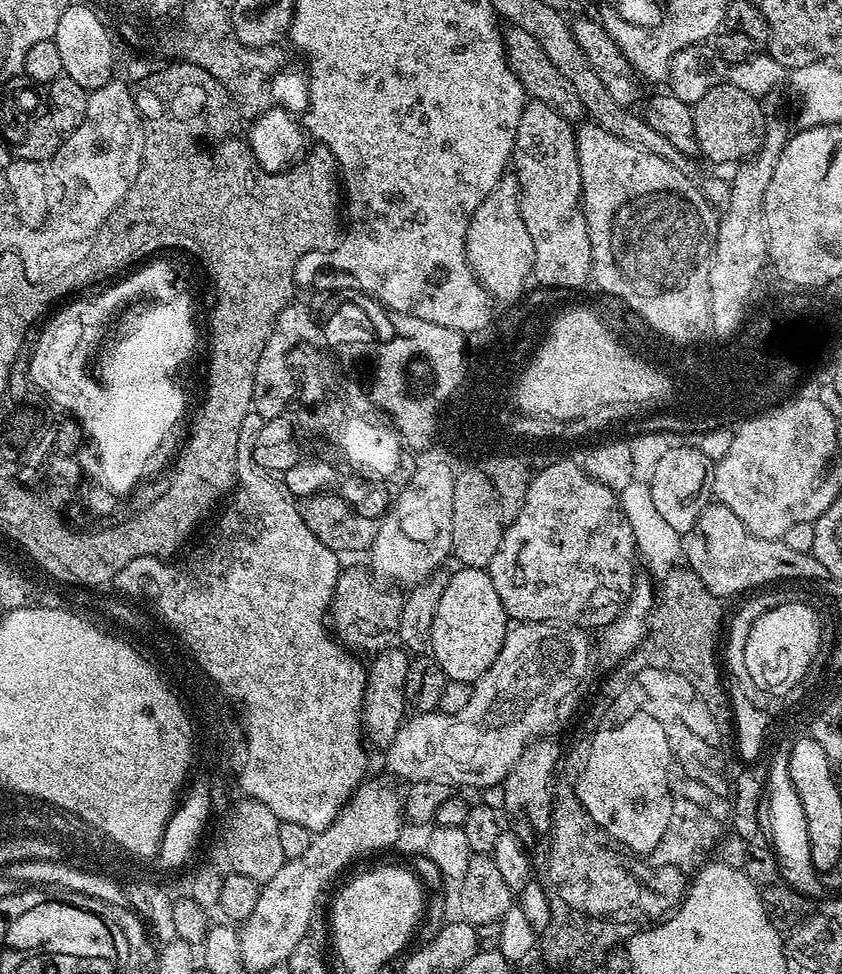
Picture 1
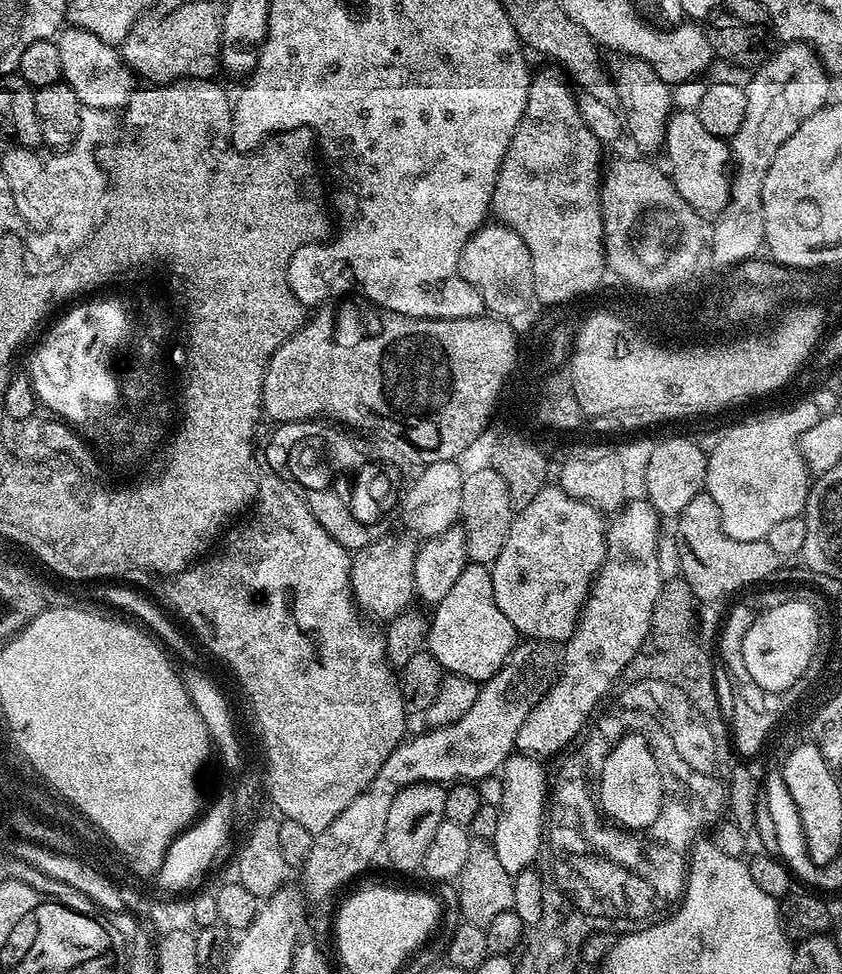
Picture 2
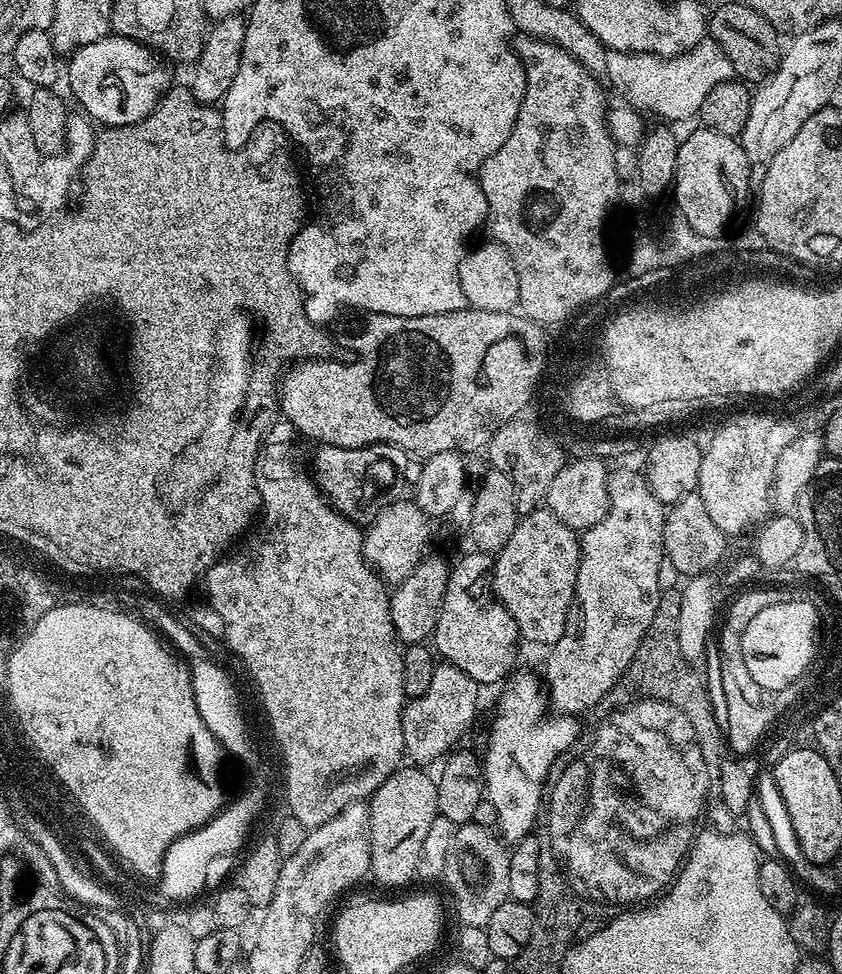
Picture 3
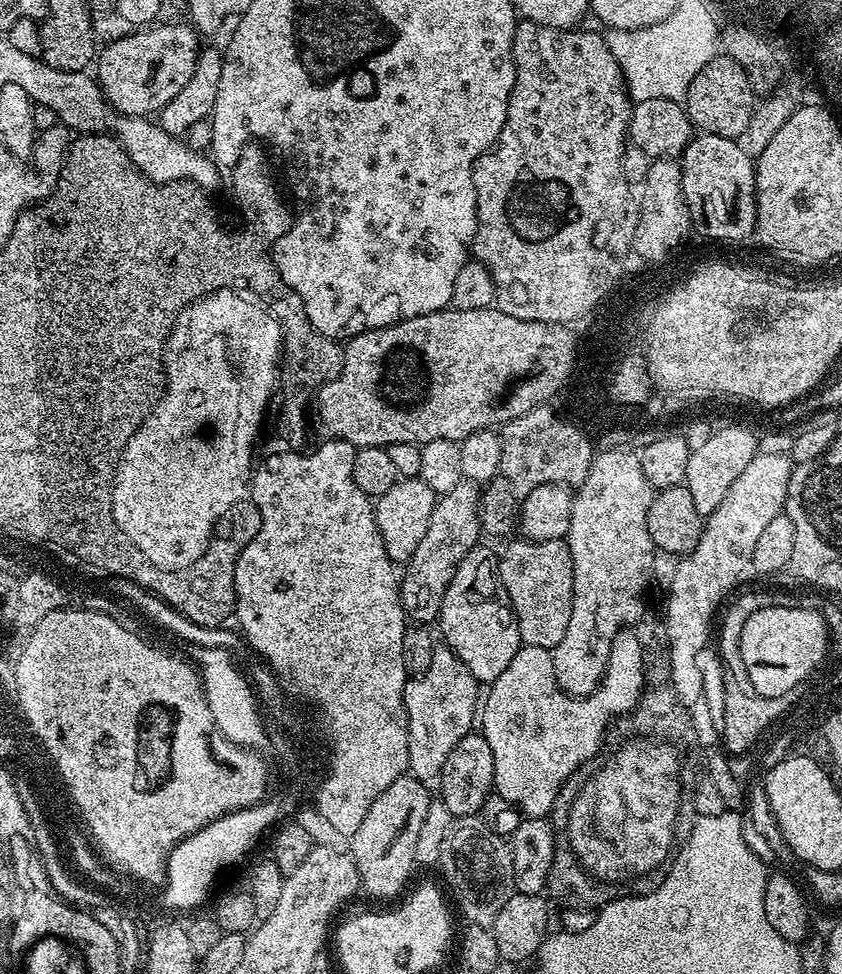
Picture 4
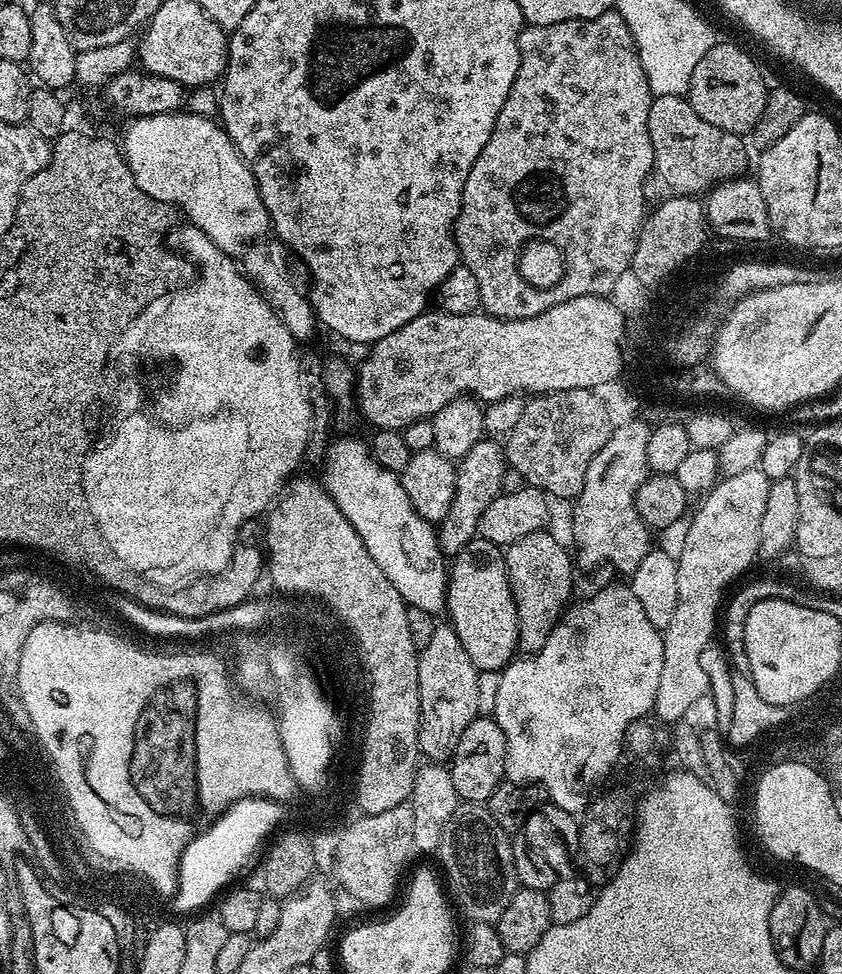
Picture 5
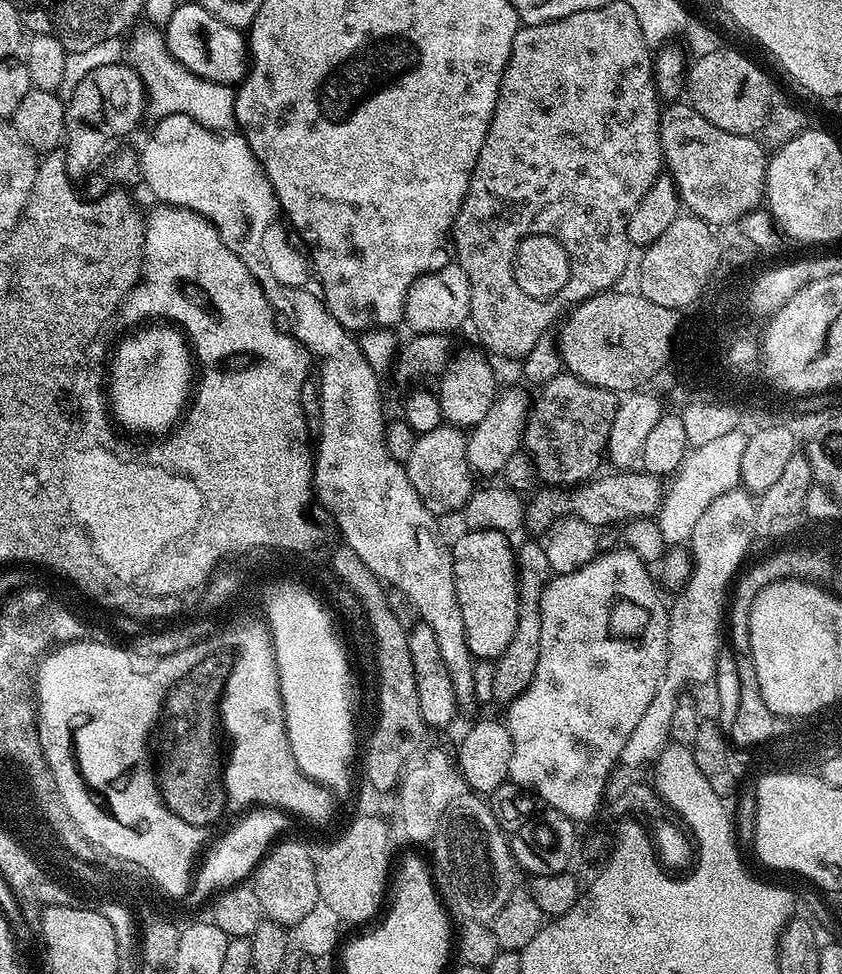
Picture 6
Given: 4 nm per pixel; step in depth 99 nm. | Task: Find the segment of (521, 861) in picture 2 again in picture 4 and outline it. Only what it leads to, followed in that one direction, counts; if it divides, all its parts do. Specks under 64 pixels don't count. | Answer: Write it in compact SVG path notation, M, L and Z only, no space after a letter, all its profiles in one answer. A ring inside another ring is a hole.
M625 630L619 632L614 638L612 649L610 650L610 658L608 665L604 671L604 678L601 680L600 685L583 698L578 696L569 696L568 693L563 692L562 689L556 684L556 675L554 674L554 666L552 665L552 654L547 648L529 648L522 646L518 650L518 654L514 654L514 662L510 662L510 666L506 666L506 670L502 670L502 674L498 674L498 678L492 681L490 687L487 689L488 697L483 697L482 711L478 716L478 724L482 729L482 735L486 738L486 742L490 742L490 754L494 754L494 790L502 798L506 798L512 804L515 804L520 809L521 813L528 818L544 818L553 811L556 803L556 795L559 794L559 788L566 778L564 777L564 716L576 716L576 765L579 769L583 769L587 765L588 759L592 755L594 757L601 751L601 745L604 744L606 733L610 728L610 722L616 720L617 717L627 715L640 700L640 696L644 692L645 675L646 675L646 661L644 662L644 648L640 645L640 640L635 636L635 631Z

